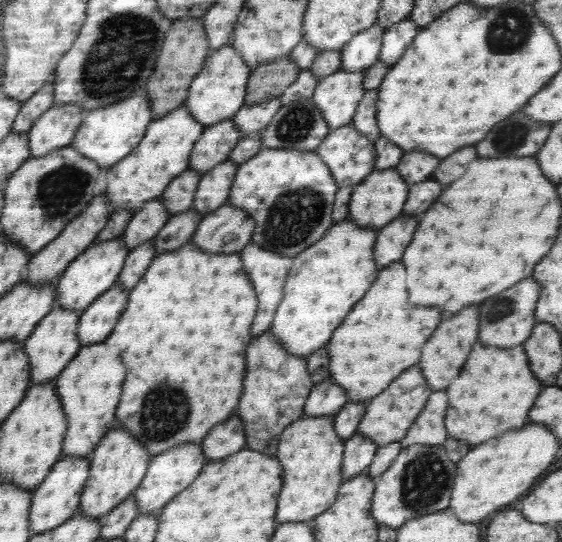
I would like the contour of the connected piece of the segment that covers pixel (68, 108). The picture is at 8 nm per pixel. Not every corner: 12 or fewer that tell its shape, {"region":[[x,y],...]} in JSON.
{"region":[[54,103],[27,132],[31,156],[68,146],[82,110]]}

